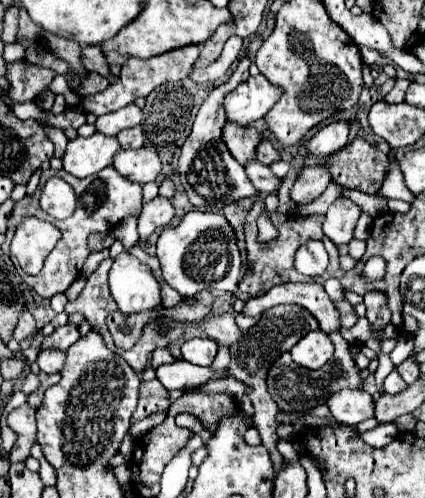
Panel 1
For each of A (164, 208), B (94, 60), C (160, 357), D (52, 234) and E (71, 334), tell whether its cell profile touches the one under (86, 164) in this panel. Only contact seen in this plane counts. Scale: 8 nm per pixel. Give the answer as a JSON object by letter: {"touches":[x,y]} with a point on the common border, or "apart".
{"A":"apart","B":"apart","C":"apart","D":"apart","E":"apart"}

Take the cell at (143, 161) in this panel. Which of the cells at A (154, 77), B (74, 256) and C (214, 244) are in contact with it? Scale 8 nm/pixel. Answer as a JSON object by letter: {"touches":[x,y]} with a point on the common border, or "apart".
{"A":"apart","B":{"touches":[125,176]},"C":"apart"}

